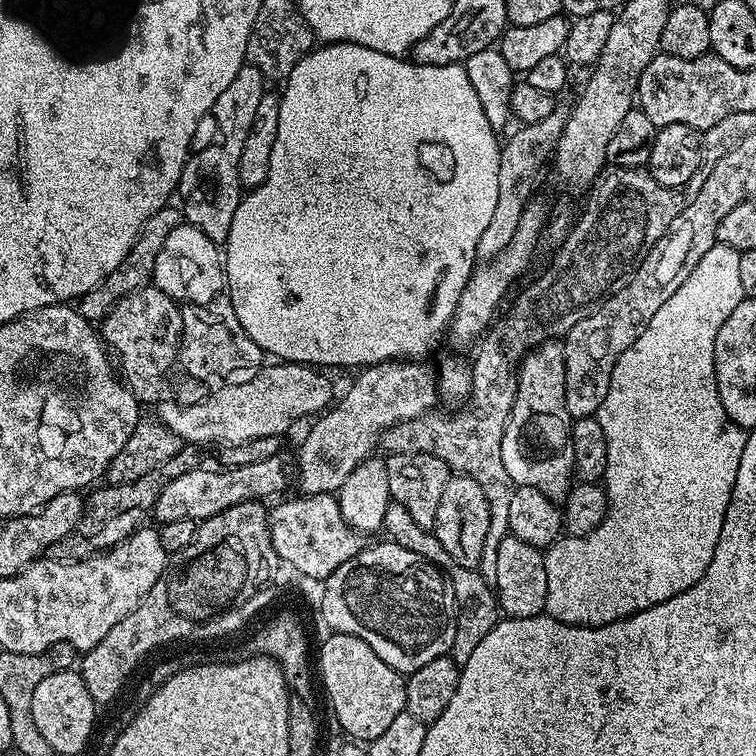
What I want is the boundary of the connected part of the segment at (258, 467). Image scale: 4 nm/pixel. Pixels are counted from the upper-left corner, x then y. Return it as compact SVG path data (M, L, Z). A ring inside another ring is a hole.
M283 455L266 458L266 462L254 462L250 466L237 468L221 467L220 472L212 468L189 467L187 472L178 474L158 494L158 502L154 509L154 516L160 524L169 524L179 520L202 521L209 520L214 514L222 514L230 506L238 506L247 500L264 498L260 496L279 497L288 484L288 464Z

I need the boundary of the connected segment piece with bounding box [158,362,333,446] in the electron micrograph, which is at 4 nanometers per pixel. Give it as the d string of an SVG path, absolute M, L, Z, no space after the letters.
M270 364L253 371L250 379L245 384L240 384L240 388L228 388L228 392L220 392L220 396L212 396L208 404L187 408L183 402L161 403L158 419L170 430L174 430L174 434L178 434L185 445L231 446L246 444L256 438L283 437L284 431L295 420L300 420L303 416L315 417L333 403L332 384L324 377L327 375L323 371L307 364Z

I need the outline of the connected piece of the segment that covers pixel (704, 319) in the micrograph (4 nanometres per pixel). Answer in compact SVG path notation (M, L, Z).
M717 243L702 254L698 266L690 270L690 278L658 306L658 314L650 318L646 330L638 334L634 346L614 362L614 374L610 374L610 390L606 390L606 398L596 411L596 421L602 426L602 434L606 434L606 470L602 487L608 495L608 517L593 532L575 538L561 538L549 544L544 552L546 566L546 604L552 604L552 612L557 612L562 622L567 624L583 624L595 626L609 624L615 620L625 620L627 616L638 614L650 606L658 606L658 602L666 602L666 598L674 598L674 594L682 594L682 590L690 590L706 574L706 566L710 566L710 558L714 558L714 550L722 534L722 522L726 518L726 510L730 506L730 498L734 490L734 478L738 478L738 462L742 462L742 450L748 437L745 429L739 428L726 414L726 406L722 406L722 398L718 394L716 381L716 363L714 362L714 342L718 338L718 330L722 330L722 322L734 314L734 306L745 300L742 290L742 277L738 262L740 253L736 249Z

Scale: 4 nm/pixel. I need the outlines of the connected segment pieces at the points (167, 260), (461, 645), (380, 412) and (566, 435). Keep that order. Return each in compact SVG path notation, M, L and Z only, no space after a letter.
M182 222L174 230L170 230L162 250L158 250L158 262L154 262L152 284L174 301L211 305L226 288L221 249L213 240L206 238L202 230Z
M395 502L386 506L382 532L388 535L385 537L391 543L402 546L406 550L414 550L414 554L432 561L441 572L446 574L448 583L452 585L456 603L456 629L450 655L454 663L463 666L470 659L470 654L474 654L474 646L478 646L478 642L482 642L482 638L490 634L490 630L497 622L498 605L493 585L487 584L484 576L477 569L458 566L458 562L454 562L454 558L446 554L446 546L438 542L435 531L418 526L418 522L414 522L413 516L406 511L406 506Z
M404 358L387 360L359 369L355 376L356 381L344 396L352 408L333 407L325 411L300 444L301 493L309 496L323 492L336 494L355 468L376 452L382 432L437 407L438 376L424 362L409 362Z
M559 339L537 344L518 365L516 397L502 438L502 461L517 486L534 486L554 501L563 501L574 483L572 416L566 410L566 362Z

